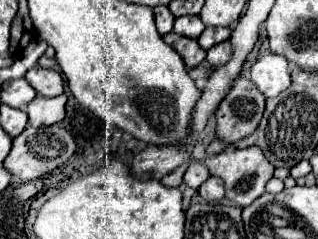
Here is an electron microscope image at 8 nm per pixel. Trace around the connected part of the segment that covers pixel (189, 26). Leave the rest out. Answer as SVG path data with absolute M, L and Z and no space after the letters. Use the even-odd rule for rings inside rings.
M176 17L174 21L174 31L184 35L184 37L190 37L190 39L198 39L200 33L204 31L204 23L200 21L200 17Z

